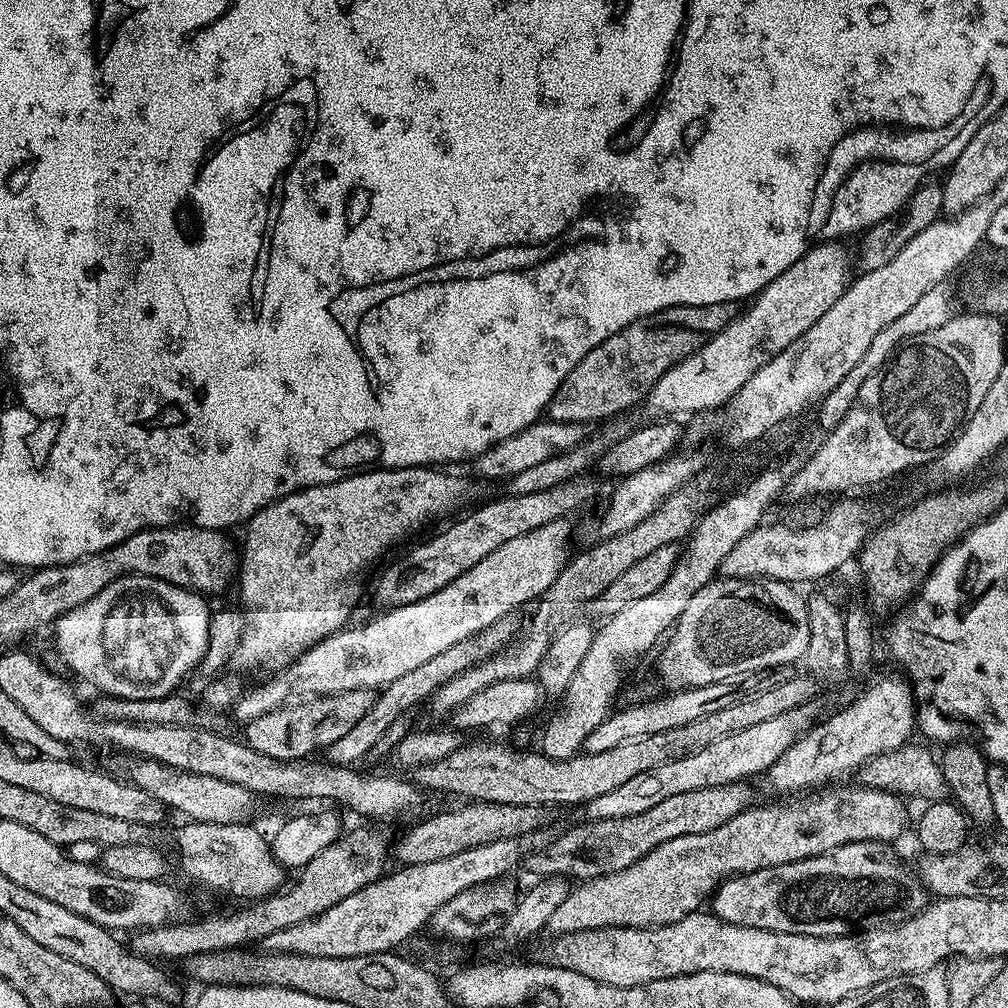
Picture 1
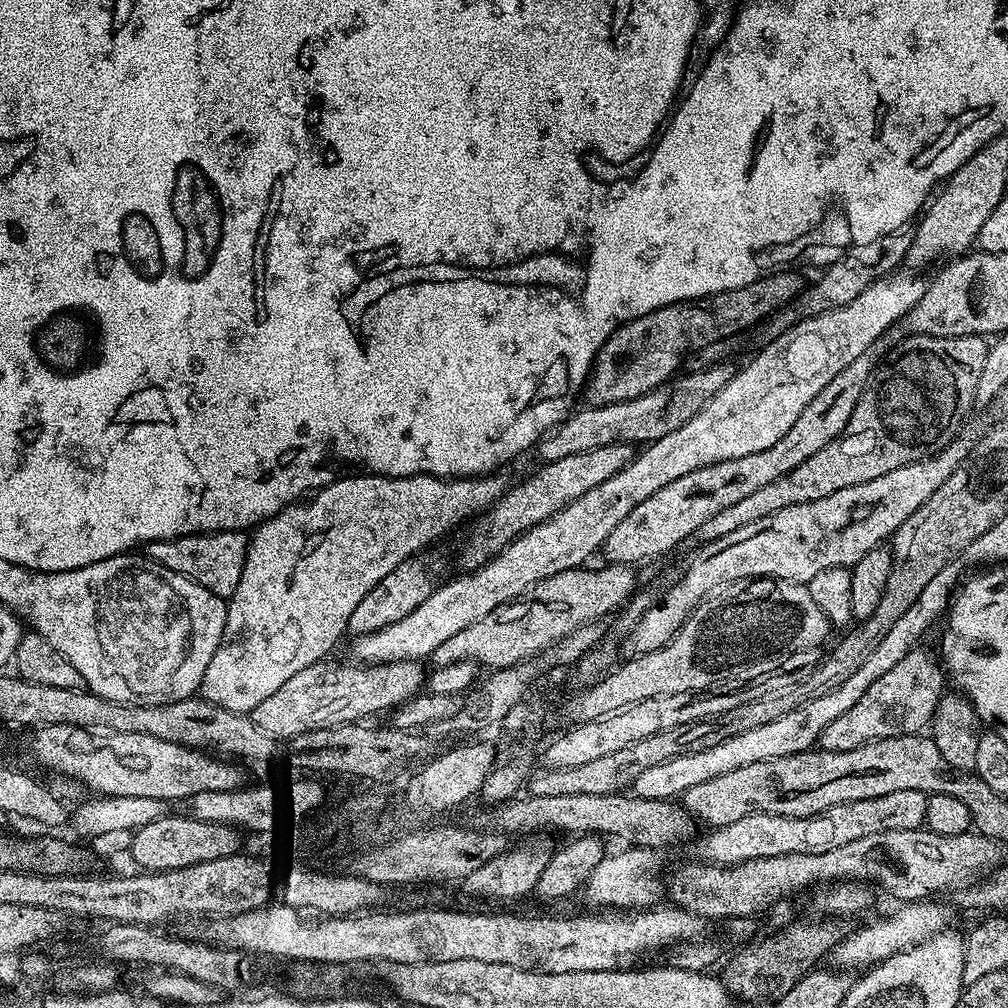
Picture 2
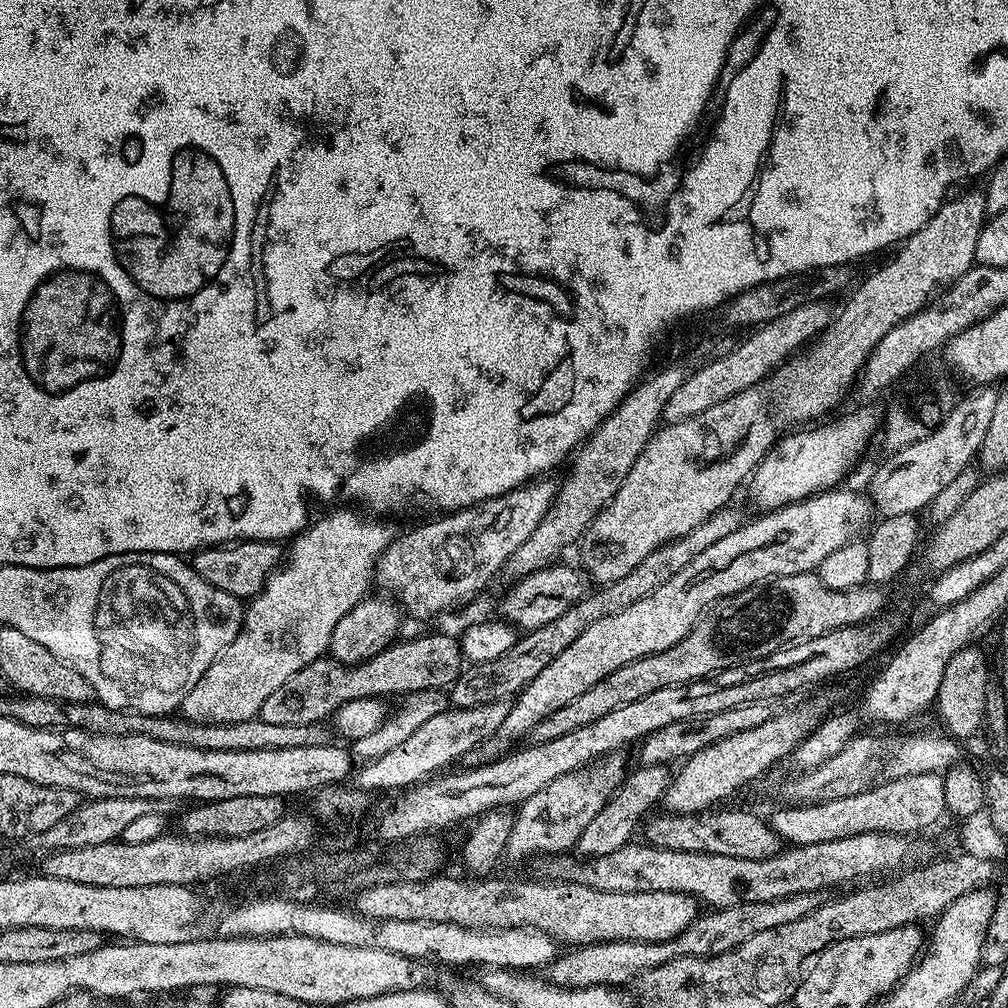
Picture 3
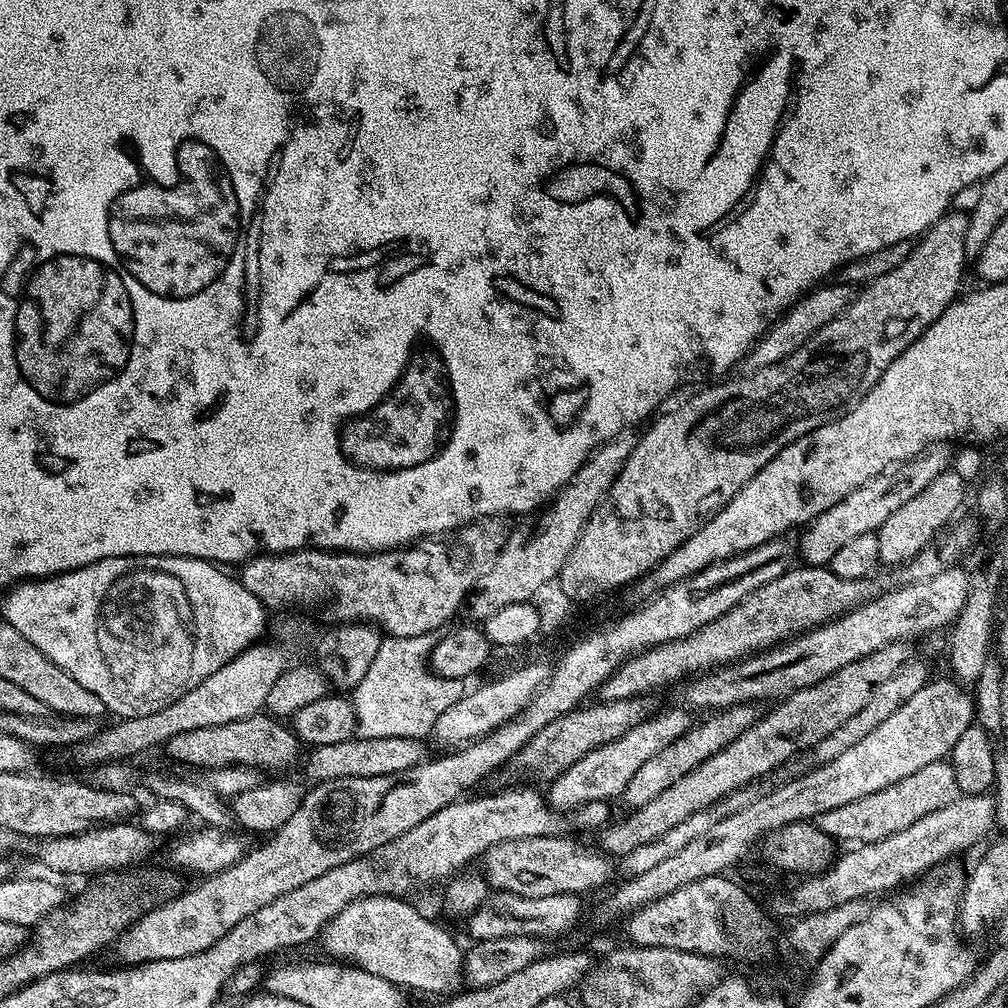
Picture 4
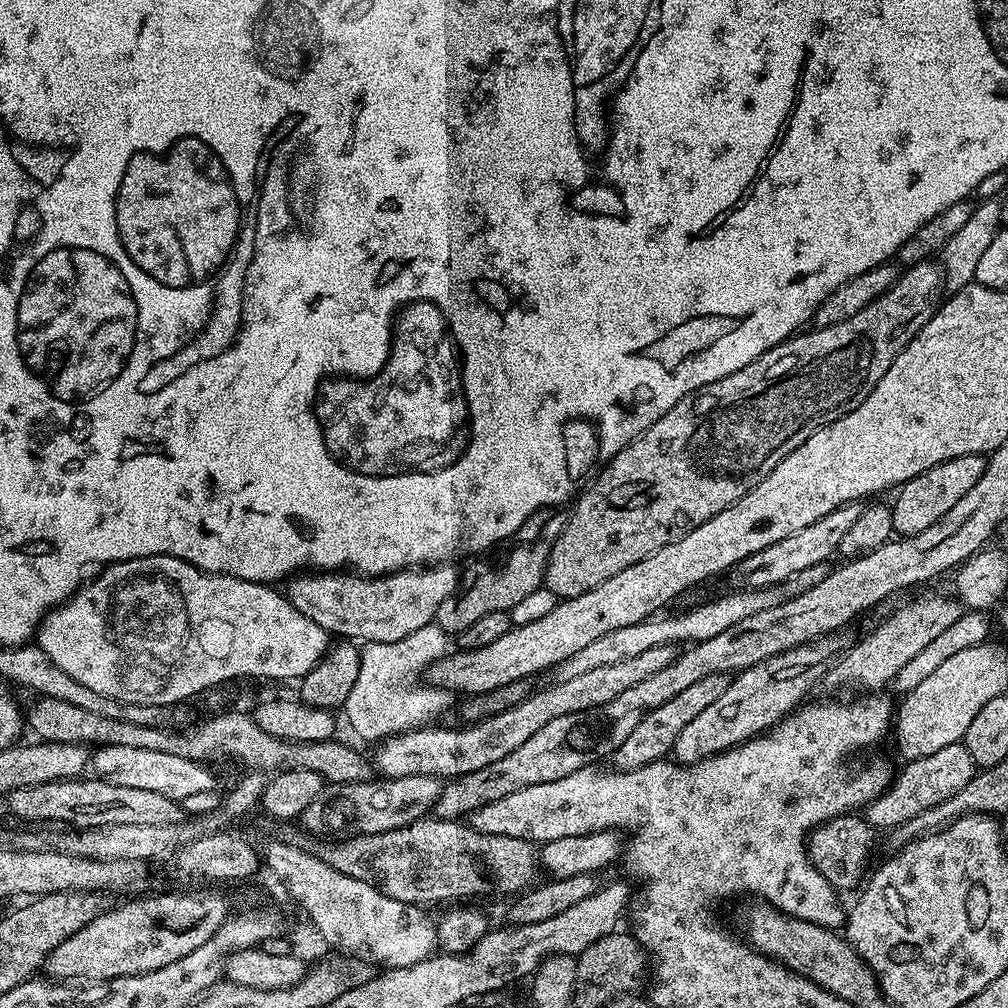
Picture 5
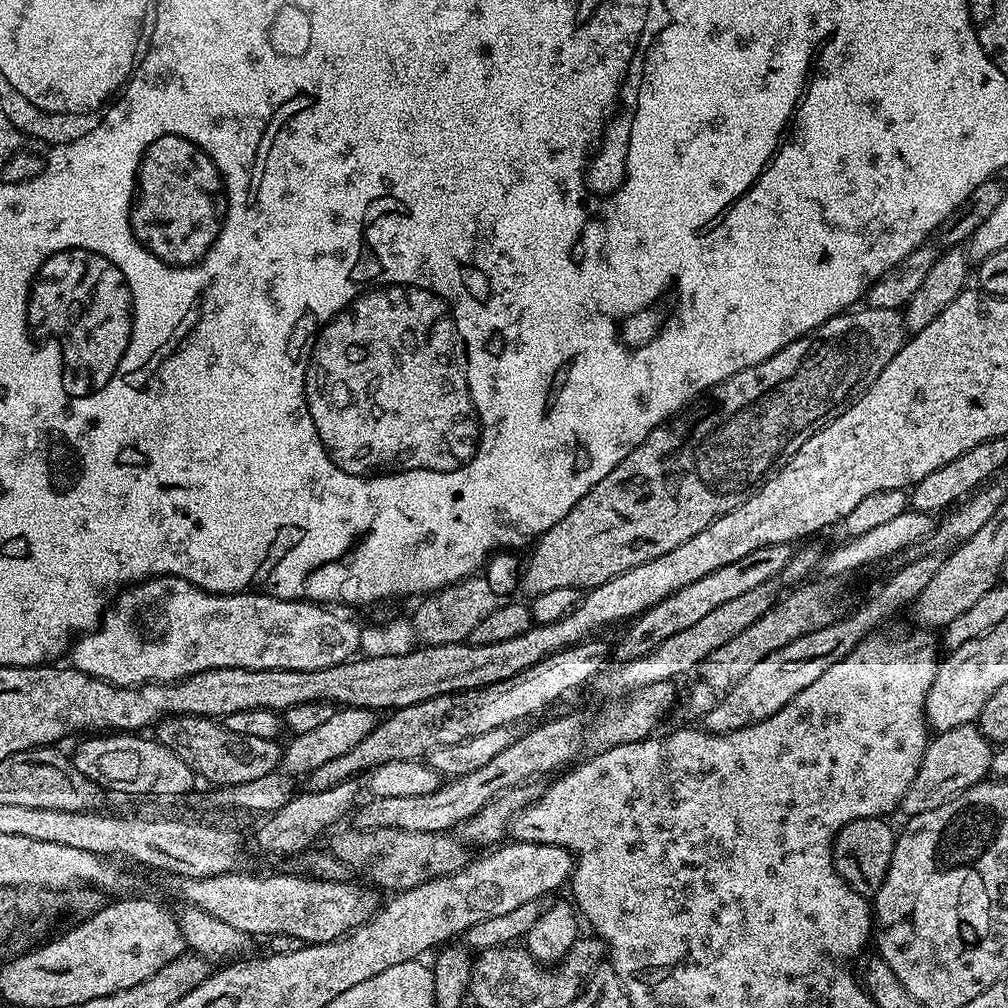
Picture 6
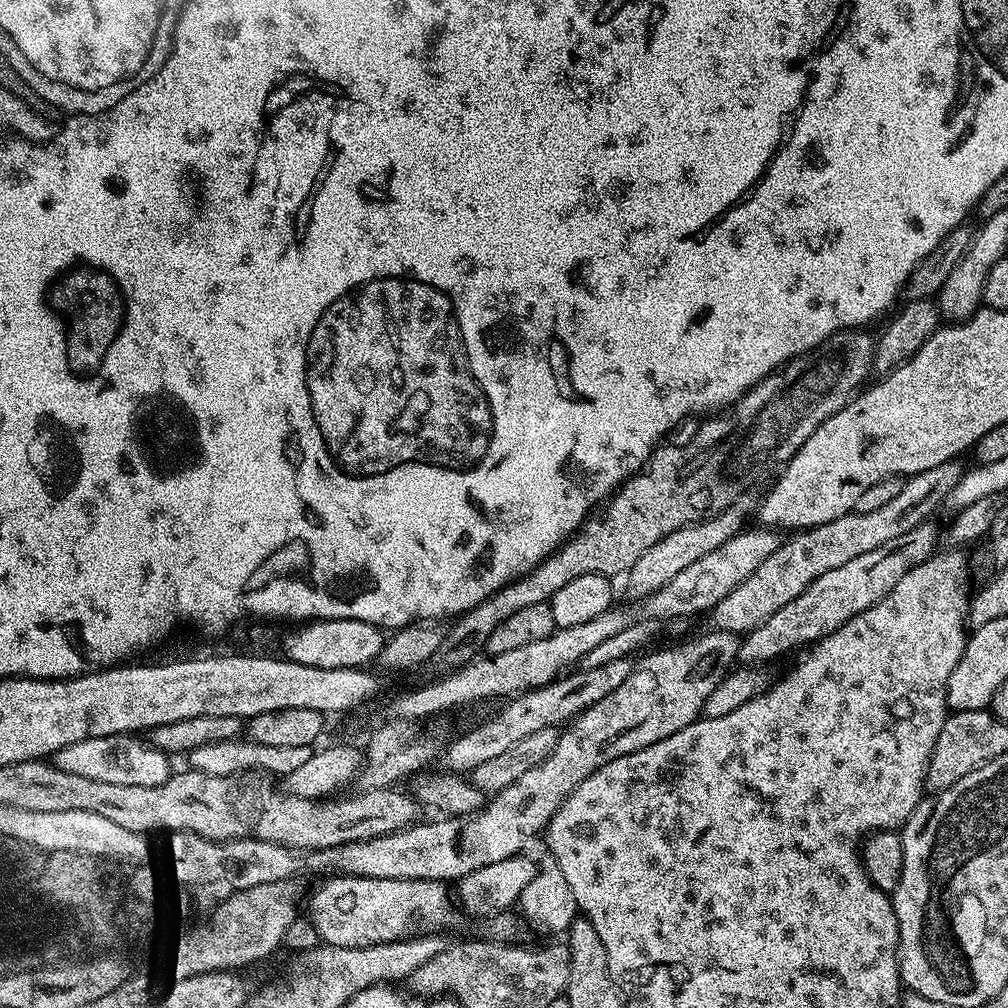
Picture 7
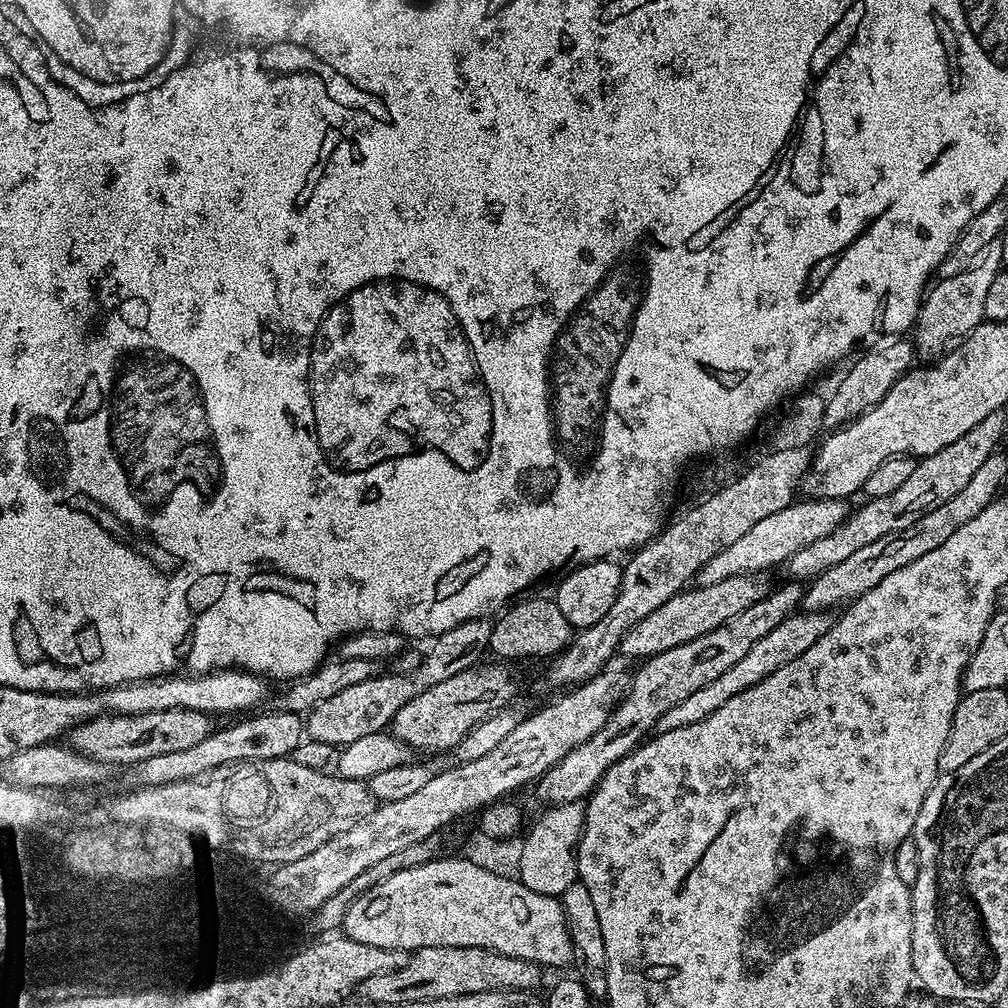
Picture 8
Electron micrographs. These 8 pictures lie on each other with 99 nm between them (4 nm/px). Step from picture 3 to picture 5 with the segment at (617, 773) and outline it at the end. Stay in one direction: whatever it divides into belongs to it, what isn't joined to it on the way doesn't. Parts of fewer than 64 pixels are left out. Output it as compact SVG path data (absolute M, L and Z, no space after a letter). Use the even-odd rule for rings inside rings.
M710 674L710 678L701 678L699 682L694 682L694 686L670 698L670 702L662 702L658 710L650 710L650 714L646 714L646 718L642 718L642 722L638 722L635 730L627 736L626 742L618 746L614 754L615 767L620 770L634 770L652 764L655 760L665 759L671 753L678 734L682 734L682 730L697 714L702 714L706 706L711 706L723 694L728 682L729 677L725 674Z

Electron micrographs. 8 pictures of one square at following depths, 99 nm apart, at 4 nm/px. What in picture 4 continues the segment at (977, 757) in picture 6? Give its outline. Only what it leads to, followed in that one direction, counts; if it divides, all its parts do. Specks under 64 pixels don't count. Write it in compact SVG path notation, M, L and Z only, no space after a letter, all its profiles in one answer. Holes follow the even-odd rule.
M947 759L938 762L930 762L923 770L917 770L914 774L909 774L906 778L901 778L899 782L894 782L894 786L886 786L886 790L877 790L875 794L866 794L866 798L857 798L854 802L846 802L846 806L837 806L835 810L826 810L826 814L818 817L820 829L833 840L843 842L849 840L849 845L869 844L878 842L882 838L890 838L890 834L898 834L898 830L906 830L910 822L918 822L918 818L926 818L934 810L942 810L957 796L961 795L960 787L954 774L954 766Z

